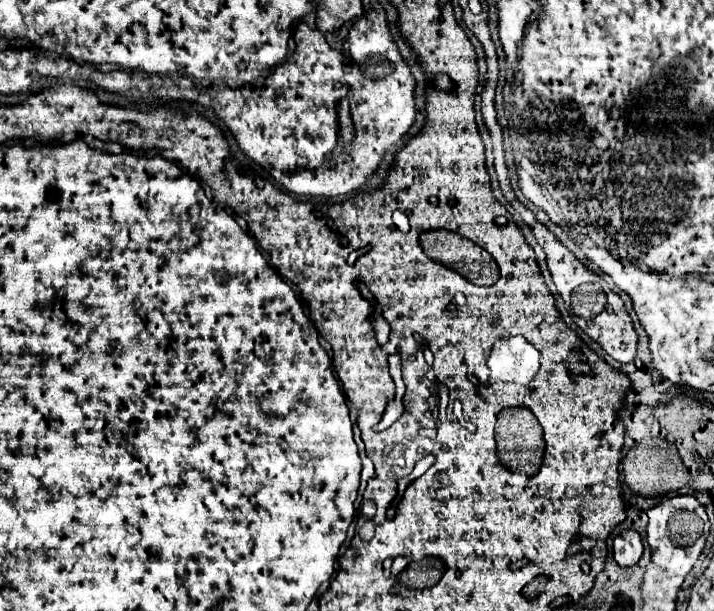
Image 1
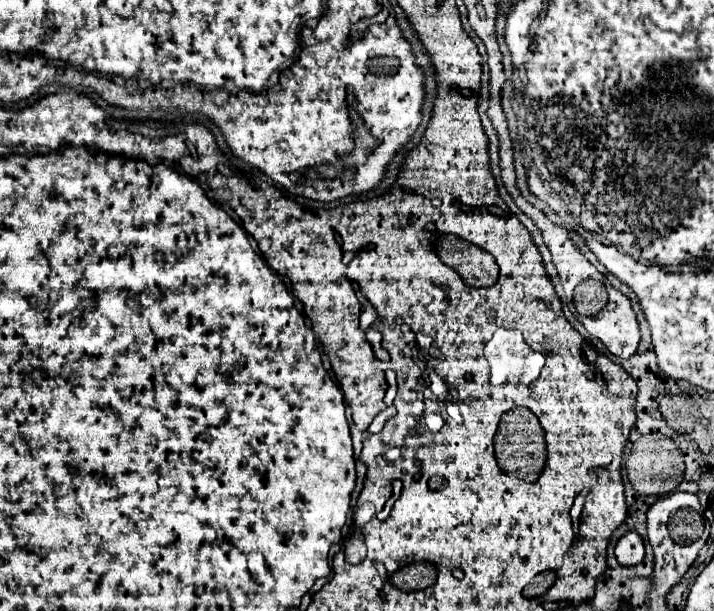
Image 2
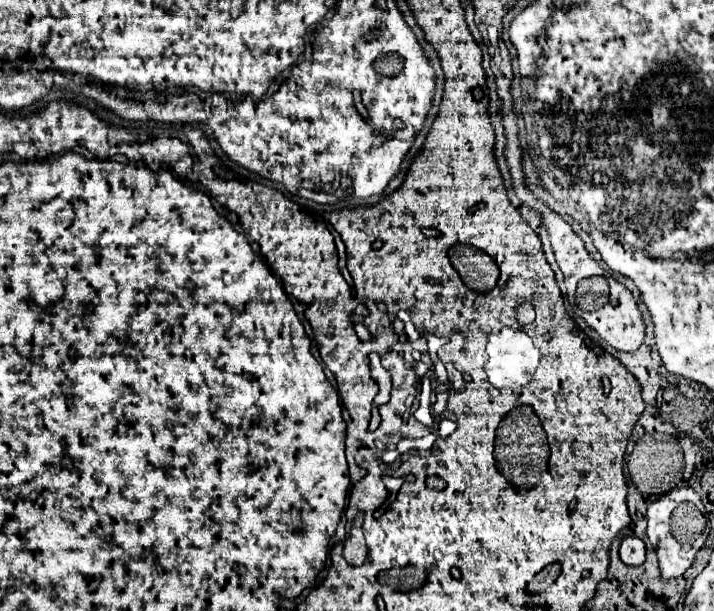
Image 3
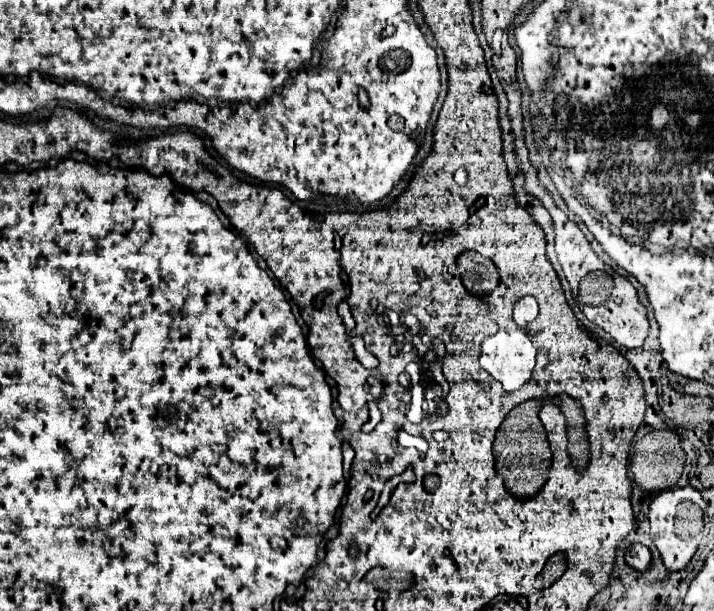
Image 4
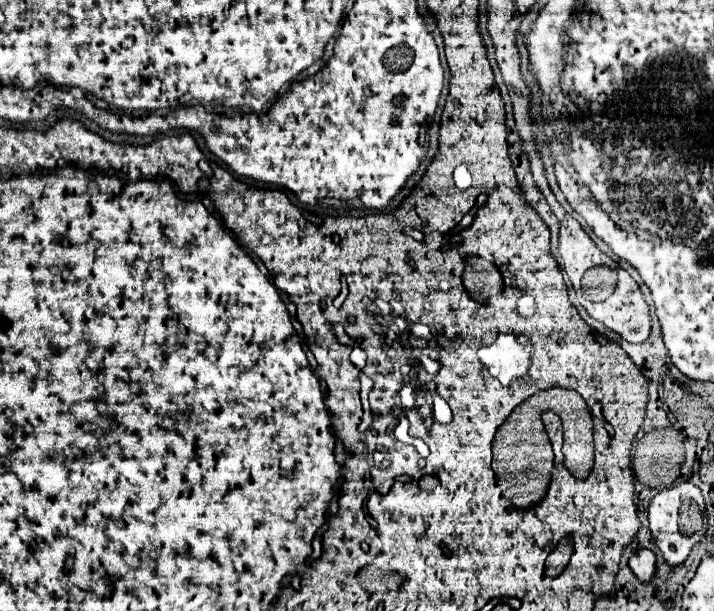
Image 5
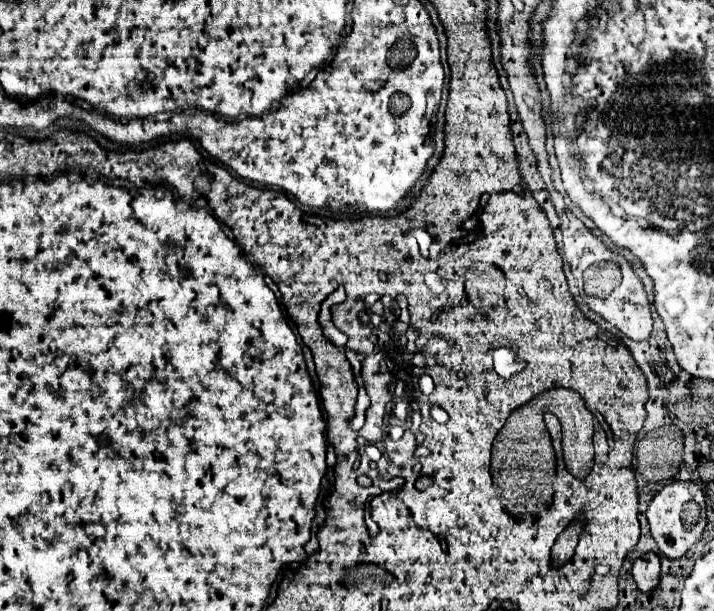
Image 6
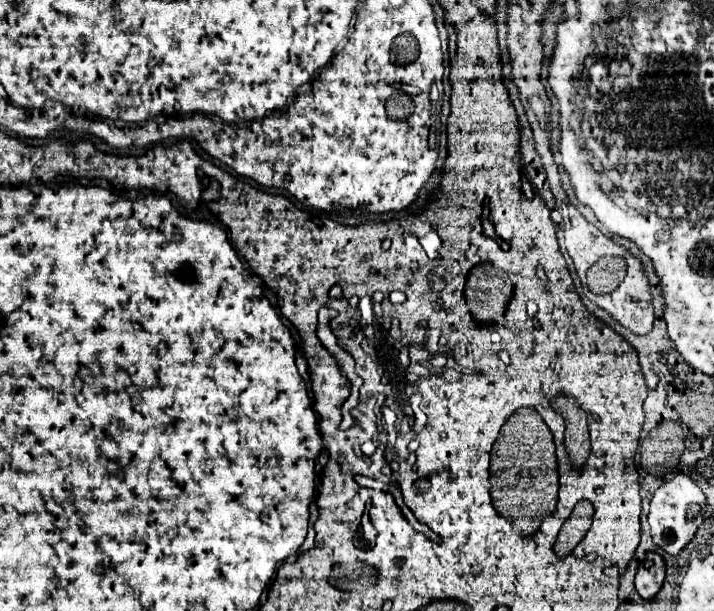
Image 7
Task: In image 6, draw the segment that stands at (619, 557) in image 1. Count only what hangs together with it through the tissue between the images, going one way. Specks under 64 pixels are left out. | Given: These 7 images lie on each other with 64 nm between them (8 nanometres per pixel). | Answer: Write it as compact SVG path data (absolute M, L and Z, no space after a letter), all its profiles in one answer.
M646 552L632 564L632 576L642 592L654 590L660 580L660 558L654 552Z

